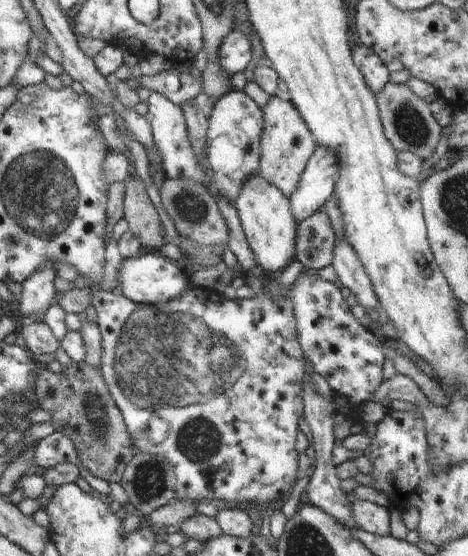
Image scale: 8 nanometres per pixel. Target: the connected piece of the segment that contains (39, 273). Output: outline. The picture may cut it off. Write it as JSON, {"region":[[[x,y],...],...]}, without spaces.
{"region":[[[49,264],[36,270],[27,277],[22,284],[20,295],[20,313],[26,321],[43,322],[47,309],[54,303],[57,295],[54,288],[56,272]]]}

